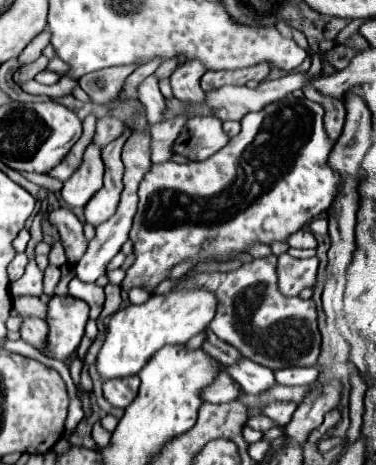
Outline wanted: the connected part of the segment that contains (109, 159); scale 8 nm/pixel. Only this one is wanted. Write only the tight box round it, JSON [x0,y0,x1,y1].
[85,126,131,226]

